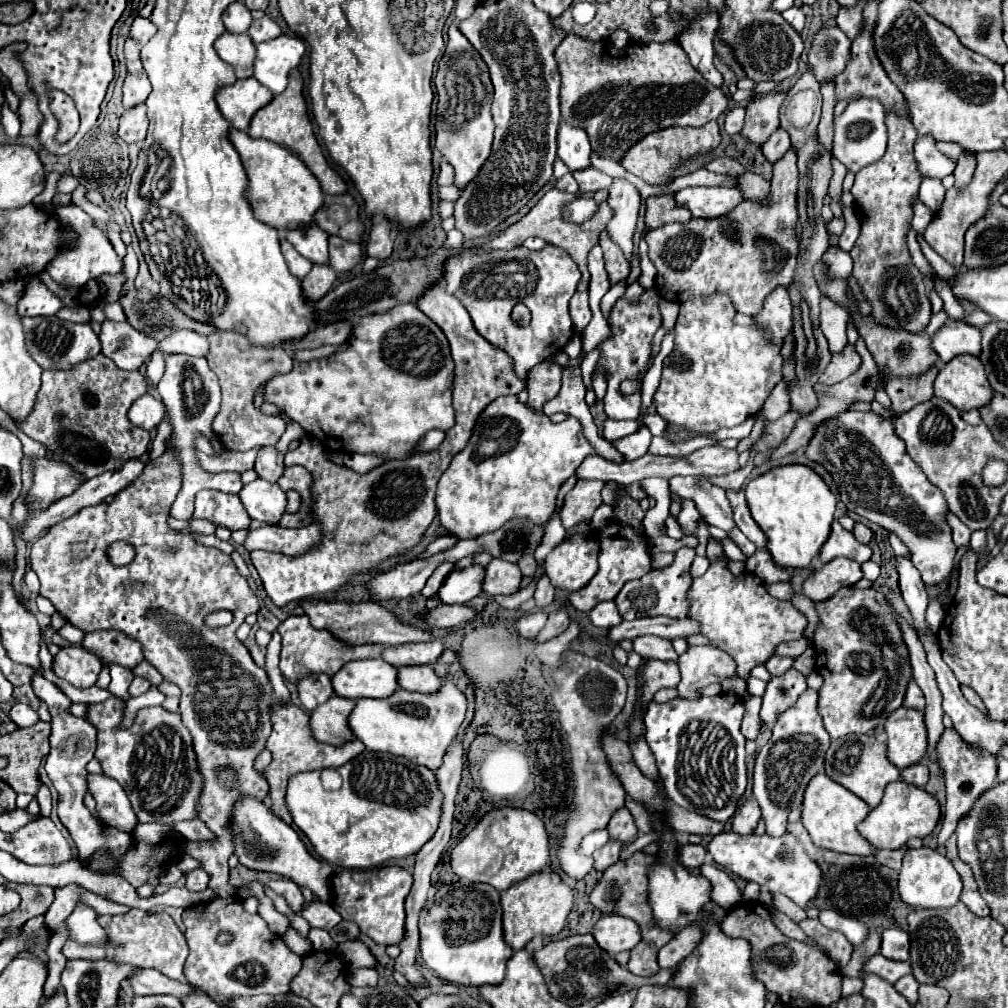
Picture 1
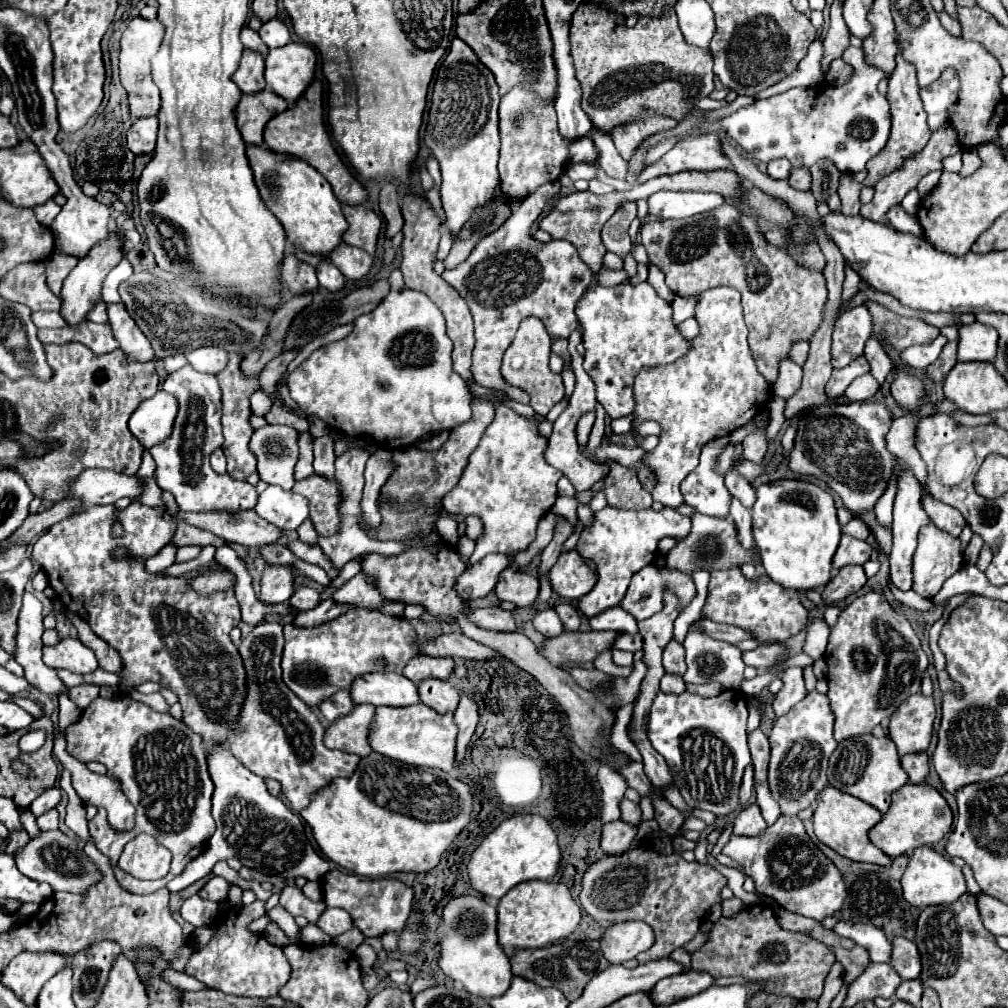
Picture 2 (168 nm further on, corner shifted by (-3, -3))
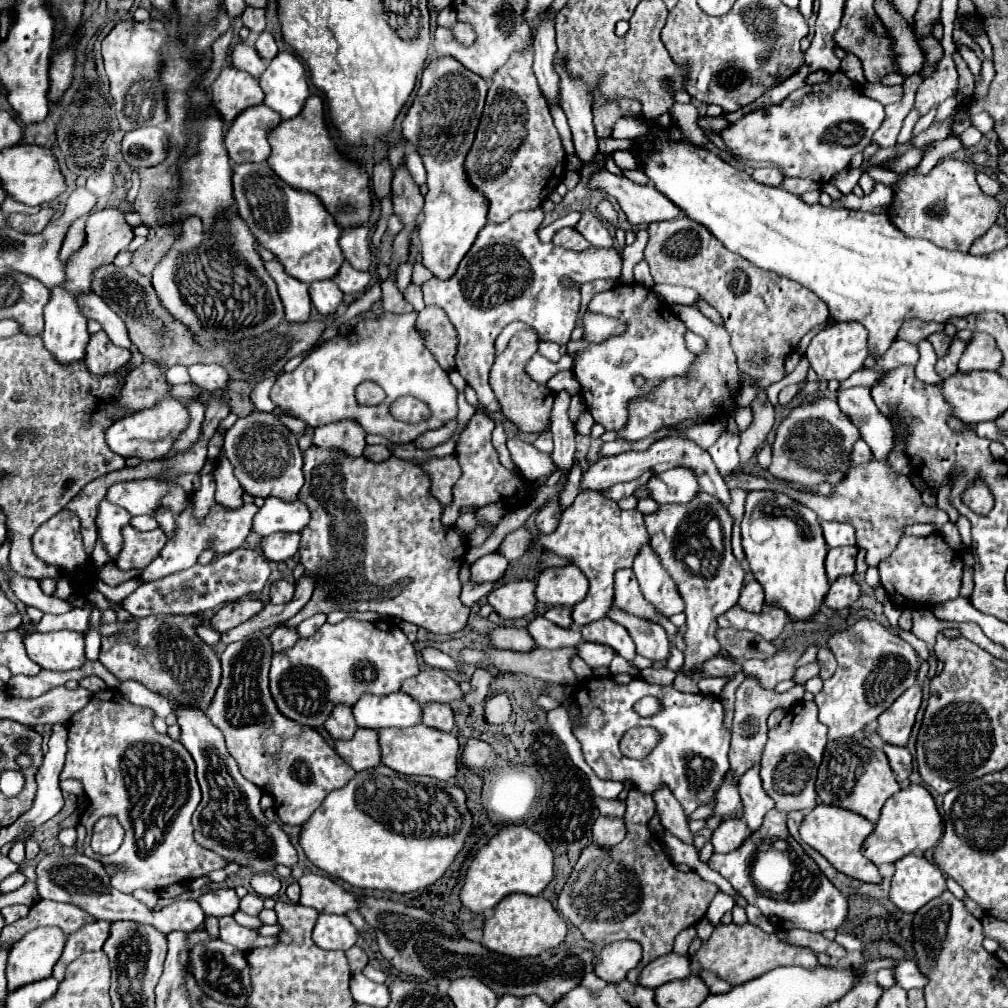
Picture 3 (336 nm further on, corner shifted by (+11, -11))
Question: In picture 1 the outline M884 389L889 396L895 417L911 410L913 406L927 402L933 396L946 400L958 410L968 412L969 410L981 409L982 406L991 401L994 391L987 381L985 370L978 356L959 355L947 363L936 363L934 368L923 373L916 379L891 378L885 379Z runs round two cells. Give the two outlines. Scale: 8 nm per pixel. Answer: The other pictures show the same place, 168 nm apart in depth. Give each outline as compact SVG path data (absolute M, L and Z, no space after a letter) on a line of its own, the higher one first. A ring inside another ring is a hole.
M959 355L944 363L933 381L934 396L946 400L958 410L968 412L969 410L981 409L982 406L991 401L994 391L987 381L985 370L978 356Z
M940 362L936 363L934 368L916 379L885 379L884 389L890 398L895 417L911 410L917 404L927 402L934 396L933 381L942 365Z

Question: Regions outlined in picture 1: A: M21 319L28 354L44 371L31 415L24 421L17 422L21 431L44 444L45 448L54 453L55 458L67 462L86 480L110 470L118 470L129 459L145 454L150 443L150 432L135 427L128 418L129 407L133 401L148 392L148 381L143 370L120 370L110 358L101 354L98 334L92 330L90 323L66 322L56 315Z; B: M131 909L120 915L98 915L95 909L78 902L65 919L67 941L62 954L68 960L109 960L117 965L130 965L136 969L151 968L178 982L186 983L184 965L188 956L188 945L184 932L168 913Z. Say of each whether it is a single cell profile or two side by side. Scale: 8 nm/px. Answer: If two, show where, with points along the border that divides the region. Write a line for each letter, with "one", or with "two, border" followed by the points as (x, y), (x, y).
A: two, border (100, 353), (80, 361), (70, 369), (52, 368), (44, 371)
B: two, border (98, 915), (97, 921), (109, 939), (107, 945), (94, 947), (73, 939), (67, 941)

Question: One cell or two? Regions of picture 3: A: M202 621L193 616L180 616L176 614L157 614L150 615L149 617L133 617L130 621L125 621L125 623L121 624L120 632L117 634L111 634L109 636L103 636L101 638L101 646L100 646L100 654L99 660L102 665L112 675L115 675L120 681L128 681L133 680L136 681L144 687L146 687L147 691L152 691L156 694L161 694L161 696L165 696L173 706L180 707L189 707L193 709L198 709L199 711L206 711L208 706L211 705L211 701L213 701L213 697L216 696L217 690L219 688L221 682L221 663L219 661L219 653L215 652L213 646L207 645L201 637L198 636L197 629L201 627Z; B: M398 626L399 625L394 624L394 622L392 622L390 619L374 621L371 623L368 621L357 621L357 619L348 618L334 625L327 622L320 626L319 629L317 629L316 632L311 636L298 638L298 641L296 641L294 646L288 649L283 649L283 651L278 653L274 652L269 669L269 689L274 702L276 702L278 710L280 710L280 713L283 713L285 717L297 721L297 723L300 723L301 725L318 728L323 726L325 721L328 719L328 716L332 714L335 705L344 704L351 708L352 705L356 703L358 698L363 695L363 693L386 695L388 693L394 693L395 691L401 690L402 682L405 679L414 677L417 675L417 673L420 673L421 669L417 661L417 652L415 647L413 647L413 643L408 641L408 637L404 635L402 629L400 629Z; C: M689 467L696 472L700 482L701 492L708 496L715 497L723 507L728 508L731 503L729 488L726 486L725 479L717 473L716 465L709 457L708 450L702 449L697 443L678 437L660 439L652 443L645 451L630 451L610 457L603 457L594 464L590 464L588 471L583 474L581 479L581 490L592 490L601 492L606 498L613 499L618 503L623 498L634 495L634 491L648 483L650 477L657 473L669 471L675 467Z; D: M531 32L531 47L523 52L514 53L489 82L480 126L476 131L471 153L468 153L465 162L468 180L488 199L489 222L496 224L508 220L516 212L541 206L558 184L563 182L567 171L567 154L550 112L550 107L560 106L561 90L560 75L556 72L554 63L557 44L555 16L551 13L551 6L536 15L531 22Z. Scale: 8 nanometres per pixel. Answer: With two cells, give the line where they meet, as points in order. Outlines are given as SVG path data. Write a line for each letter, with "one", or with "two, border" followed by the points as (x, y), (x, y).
A: one
B: one
C: two, border (654, 473), (651, 470), (647, 470), (637, 478), (617, 482), (601, 492)
D: two, border (532, 45), (533, 75), (539, 91), (550, 106)

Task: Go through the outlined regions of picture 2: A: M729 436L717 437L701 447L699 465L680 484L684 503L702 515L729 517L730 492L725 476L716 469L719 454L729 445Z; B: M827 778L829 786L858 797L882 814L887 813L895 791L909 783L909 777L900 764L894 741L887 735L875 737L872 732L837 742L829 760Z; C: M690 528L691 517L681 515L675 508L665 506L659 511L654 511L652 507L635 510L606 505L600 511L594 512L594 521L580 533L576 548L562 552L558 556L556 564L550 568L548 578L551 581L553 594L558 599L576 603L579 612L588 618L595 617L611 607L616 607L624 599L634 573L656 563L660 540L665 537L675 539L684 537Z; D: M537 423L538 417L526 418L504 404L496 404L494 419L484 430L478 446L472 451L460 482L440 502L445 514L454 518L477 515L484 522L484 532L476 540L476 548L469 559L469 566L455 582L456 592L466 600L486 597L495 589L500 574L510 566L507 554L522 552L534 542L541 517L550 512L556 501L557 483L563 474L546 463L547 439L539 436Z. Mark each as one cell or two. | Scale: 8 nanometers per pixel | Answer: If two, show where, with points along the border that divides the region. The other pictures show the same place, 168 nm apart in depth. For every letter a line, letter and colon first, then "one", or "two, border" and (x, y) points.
A: one
B: one
C: two, border (575, 550), (593, 562), (597, 575), (597, 581), (591, 589), (575, 602)
D: two, border (506, 554), (486, 554), (477, 562), (469, 564)

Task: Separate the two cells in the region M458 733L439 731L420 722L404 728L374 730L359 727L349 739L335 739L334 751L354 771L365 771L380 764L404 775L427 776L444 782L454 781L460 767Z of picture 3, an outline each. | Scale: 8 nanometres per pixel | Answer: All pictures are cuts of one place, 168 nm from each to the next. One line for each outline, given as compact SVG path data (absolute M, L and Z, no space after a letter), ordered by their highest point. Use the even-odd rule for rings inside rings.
M420 722L404 728L377 730L381 764L404 775L427 776L444 782L454 781L460 767L458 733L439 731Z
M358 726L352 738L335 740L335 753L354 771L365 771L381 764L377 730Z

